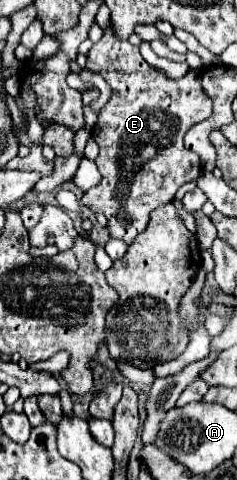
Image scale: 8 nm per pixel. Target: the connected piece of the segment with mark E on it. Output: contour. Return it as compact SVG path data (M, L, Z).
M106 29L102 39L92 45L86 67L106 79L112 95L92 129L92 137L100 145L96 165L102 181L84 193L82 203L106 215L112 239L130 245L146 229L152 209L174 201L176 191L200 175L198 155L184 147L184 135L192 125L210 117L212 101L202 91L200 69L190 69L184 79L172 81L150 67L138 47L118 41L112 29Z

